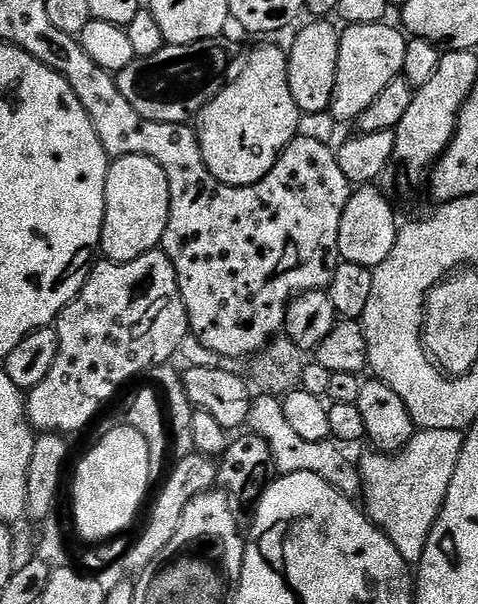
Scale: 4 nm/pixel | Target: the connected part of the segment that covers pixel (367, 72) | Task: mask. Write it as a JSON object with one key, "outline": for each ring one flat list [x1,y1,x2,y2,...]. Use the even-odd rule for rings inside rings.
{"outline":[[381,22,373,25,347,25,342,28,339,36,337,85,333,91,330,110,336,124,354,124,361,113,365,113,365,109,369,109,369,105,377,101,385,85,400,78,405,65,408,36,398,26,387,26,386,22]]}

